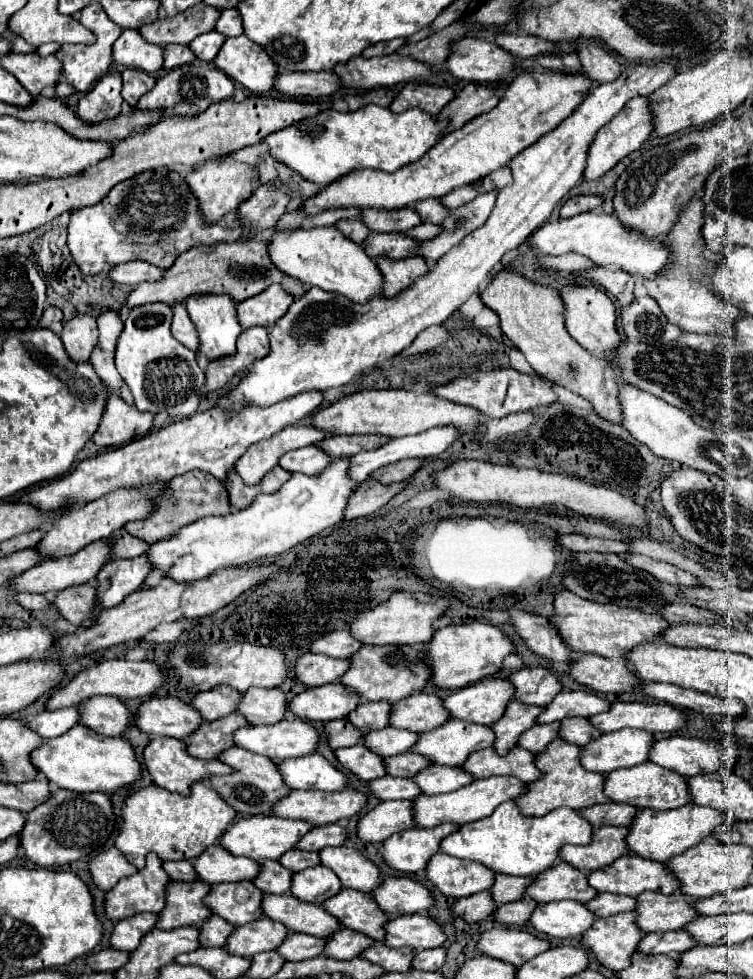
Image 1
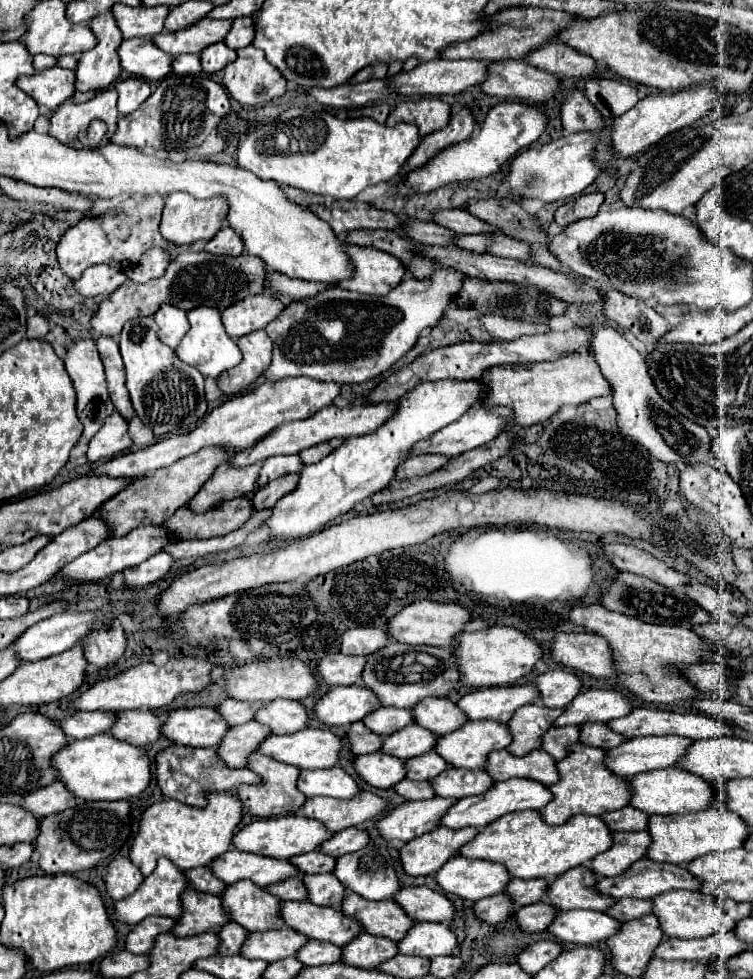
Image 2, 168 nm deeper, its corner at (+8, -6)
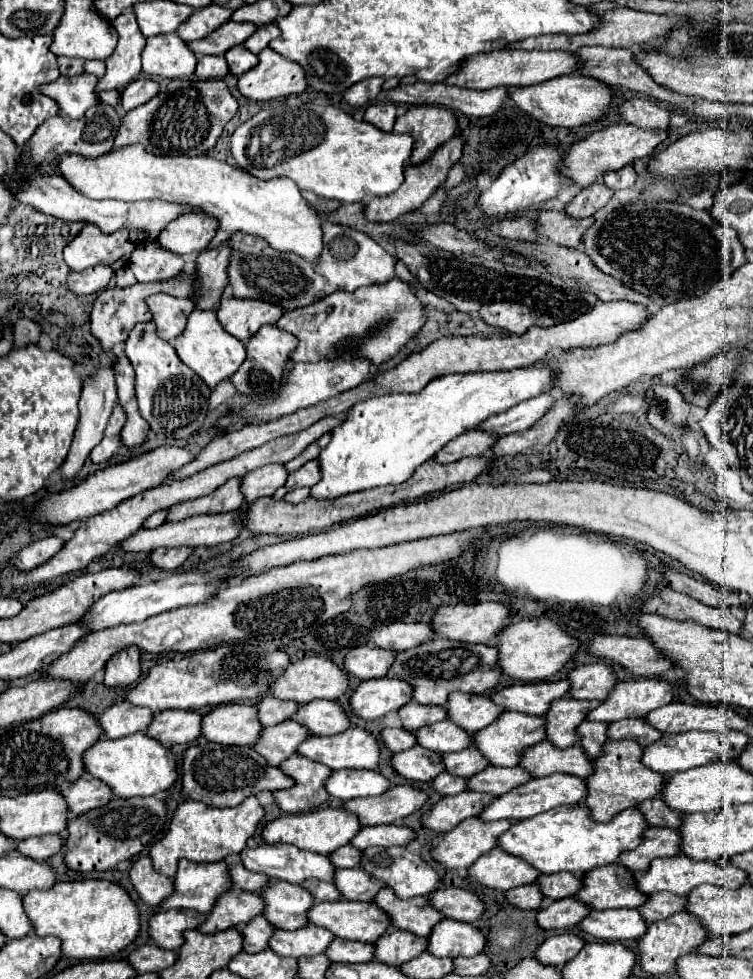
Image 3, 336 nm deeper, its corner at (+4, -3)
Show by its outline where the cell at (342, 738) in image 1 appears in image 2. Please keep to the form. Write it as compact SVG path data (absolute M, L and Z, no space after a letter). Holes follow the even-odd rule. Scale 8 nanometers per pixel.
M354 722L348 726L348 740L354 754L374 754L382 750L384 738L380 734L374 734L370 728L364 726L364 722Z

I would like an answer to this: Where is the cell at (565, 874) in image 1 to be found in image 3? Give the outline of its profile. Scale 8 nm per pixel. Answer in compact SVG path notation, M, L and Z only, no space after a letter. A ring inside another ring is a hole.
M620 863L598 867L582 875L582 887L574 897L598 911L638 907L646 901L646 895L636 891L632 873Z

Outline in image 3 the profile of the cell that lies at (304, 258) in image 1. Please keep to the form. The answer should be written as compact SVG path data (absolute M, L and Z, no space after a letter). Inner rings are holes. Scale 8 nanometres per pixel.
M142 145L112 149L96 159L82 155L60 155L54 163L56 173L66 179L76 191L90 199L164 199L170 203L188 205L220 219L220 229L210 241L209 249L228 241L234 233L262 237L270 247L284 253L294 253L316 263L322 249L322 219L300 195L294 181L276 177L262 181L240 167L232 167L214 157L160 157L148 153Z

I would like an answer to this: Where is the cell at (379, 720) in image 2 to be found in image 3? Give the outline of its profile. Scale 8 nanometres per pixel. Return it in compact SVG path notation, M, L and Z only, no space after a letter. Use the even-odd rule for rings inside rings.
M406 703L406 707L402 707L398 711L402 727L406 731L416 731L418 727L430 725L430 723L438 723L446 719L446 709L444 707L430 707L430 705L420 705L420 703Z

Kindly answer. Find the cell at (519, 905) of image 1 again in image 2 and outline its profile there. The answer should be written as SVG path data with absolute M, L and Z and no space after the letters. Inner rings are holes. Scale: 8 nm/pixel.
M544 900L532 906L516 908L514 912L514 918L524 932L544 932L556 916L558 916L558 910Z

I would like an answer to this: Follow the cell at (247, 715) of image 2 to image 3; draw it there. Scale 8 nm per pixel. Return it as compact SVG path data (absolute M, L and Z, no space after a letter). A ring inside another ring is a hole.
M270 693L264 695L258 703L256 703L256 711L258 711L258 721L266 727L266 725L274 725L274 723L282 723L286 719L290 719L290 715L298 709L298 705L294 701L280 701L276 697L272 697Z

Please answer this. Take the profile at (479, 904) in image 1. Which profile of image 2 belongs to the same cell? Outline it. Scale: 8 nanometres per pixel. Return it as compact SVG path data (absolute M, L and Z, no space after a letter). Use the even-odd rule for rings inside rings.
M504 892L502 894L494 894L490 898L482 898L480 902L476 902L474 914L476 914L476 918L480 918L480 920L484 920L488 924L506 922L514 914L514 902Z

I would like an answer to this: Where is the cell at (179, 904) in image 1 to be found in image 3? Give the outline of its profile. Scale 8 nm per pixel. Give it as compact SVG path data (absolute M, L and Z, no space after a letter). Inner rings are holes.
M226 891L218 895L218 901L214 903L212 911L206 915L206 921L198 927L200 933L216 933L224 929L240 929L250 919L262 915L262 899L256 893L248 891Z

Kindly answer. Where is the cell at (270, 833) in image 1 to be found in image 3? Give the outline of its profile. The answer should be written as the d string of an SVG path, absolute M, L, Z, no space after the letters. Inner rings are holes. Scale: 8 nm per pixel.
M316 809L312 813L300 813L300 815L284 815L278 819L272 819L262 829L262 841L264 843L290 843L304 851L314 851L320 855L328 855L334 849L346 845L356 833L360 831L358 819L344 811L344 809Z

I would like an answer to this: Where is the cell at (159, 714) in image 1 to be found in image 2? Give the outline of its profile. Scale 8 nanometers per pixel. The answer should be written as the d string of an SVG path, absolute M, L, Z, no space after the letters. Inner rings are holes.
M180 708L180 710L172 710L172 712L168 712L168 720L164 722L166 738L174 740L176 744L192 746L192 748L218 746L218 742L222 742L222 738L226 736L228 728L230 728L230 724L224 718L220 718L220 714L216 714L214 708Z

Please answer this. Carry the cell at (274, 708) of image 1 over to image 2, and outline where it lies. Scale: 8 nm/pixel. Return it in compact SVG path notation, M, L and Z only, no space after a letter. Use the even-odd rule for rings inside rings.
M274 700L256 712L256 720L272 728L274 734L294 734L310 726L312 714L296 700Z

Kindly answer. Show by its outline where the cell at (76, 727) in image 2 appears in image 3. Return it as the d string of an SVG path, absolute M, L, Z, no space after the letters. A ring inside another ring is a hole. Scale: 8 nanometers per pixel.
M116 701L102 715L98 715L98 725L102 727L102 735L108 739L126 737L130 733L144 731L152 721L152 711L146 707L134 707L126 701Z

